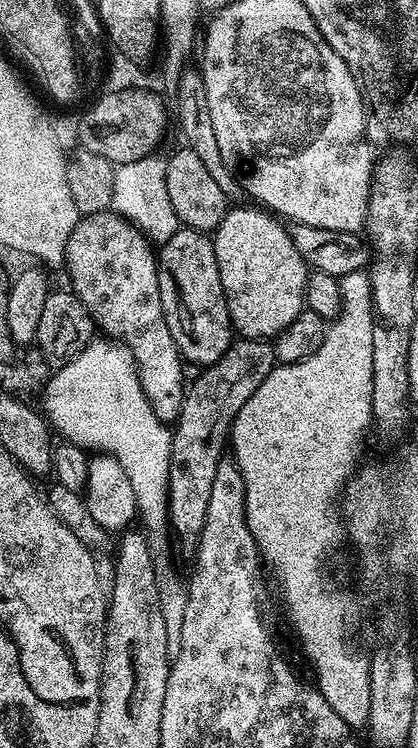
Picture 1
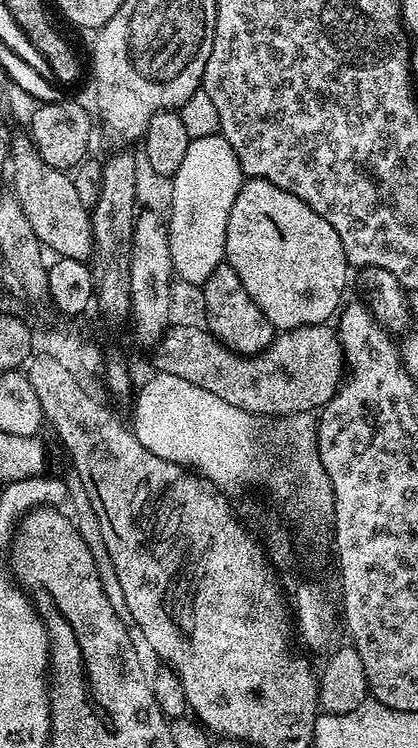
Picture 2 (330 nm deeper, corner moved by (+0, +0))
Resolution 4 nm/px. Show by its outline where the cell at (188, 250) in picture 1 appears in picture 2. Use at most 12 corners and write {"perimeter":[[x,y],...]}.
{"perimeter":[[227,262],[202,285],[207,329],[240,356],[266,350],[272,323]]}

